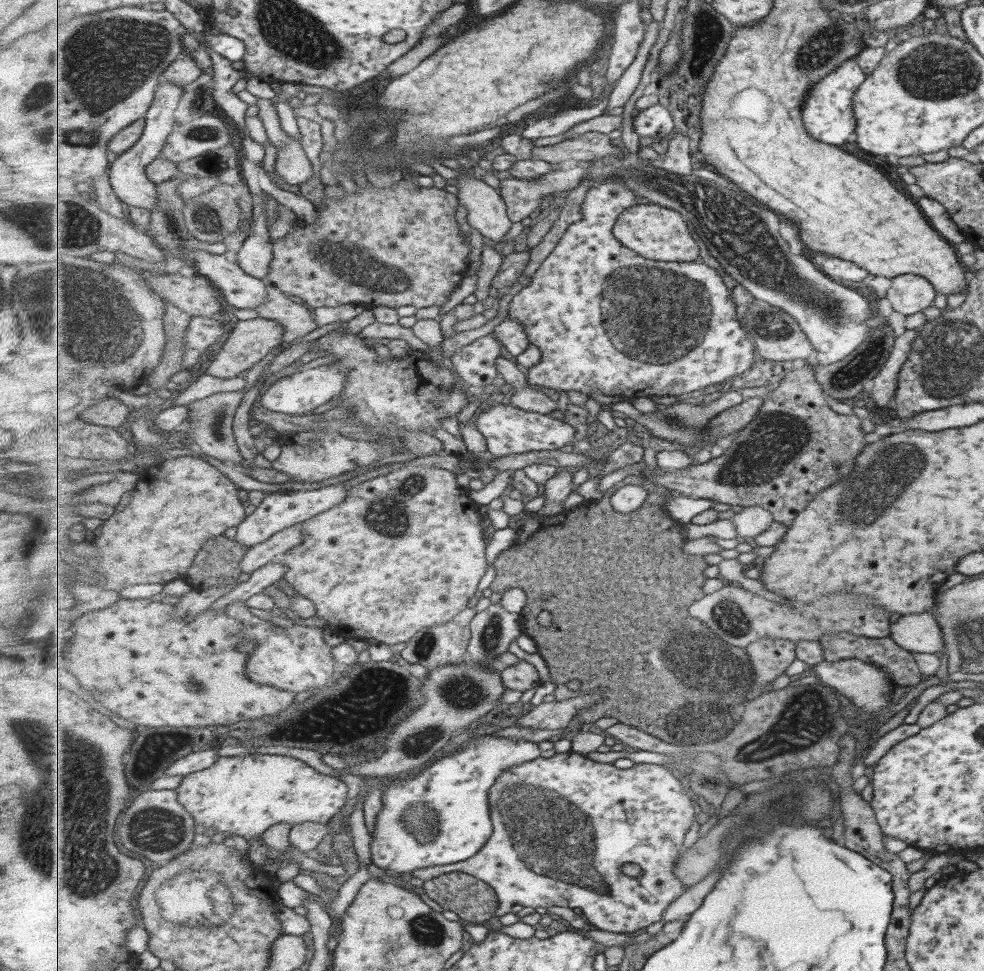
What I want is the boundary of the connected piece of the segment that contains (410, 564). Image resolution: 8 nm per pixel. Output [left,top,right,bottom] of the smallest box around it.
[281,465,490,645]

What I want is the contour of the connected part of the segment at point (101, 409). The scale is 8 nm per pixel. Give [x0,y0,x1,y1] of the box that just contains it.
[81,397,135,427]

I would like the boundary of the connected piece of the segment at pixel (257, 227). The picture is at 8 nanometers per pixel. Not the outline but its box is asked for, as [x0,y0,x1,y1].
[238,210,275,280]

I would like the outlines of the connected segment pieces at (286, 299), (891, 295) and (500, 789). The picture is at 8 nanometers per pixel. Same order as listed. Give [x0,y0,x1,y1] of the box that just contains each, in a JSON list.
[[256,282,318,342],[886,274,936,316],[413,750,697,934]]

